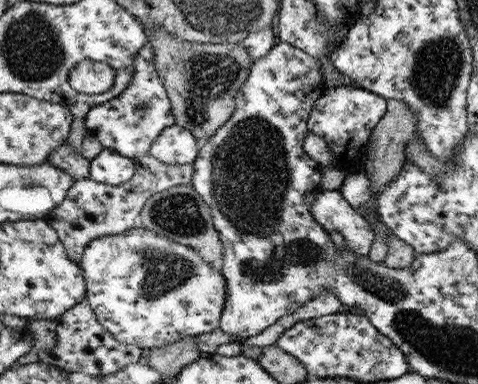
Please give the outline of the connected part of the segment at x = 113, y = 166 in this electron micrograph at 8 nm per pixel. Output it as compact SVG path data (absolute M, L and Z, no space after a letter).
M114 149L103 150L103 153L92 161L92 179L98 181L99 183L121 186L127 184L129 180L132 179L132 176L136 173L136 161L129 159L121 155L118 151Z

